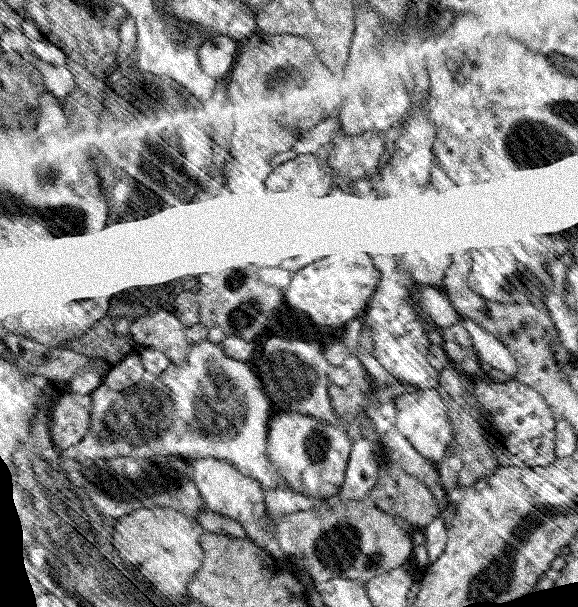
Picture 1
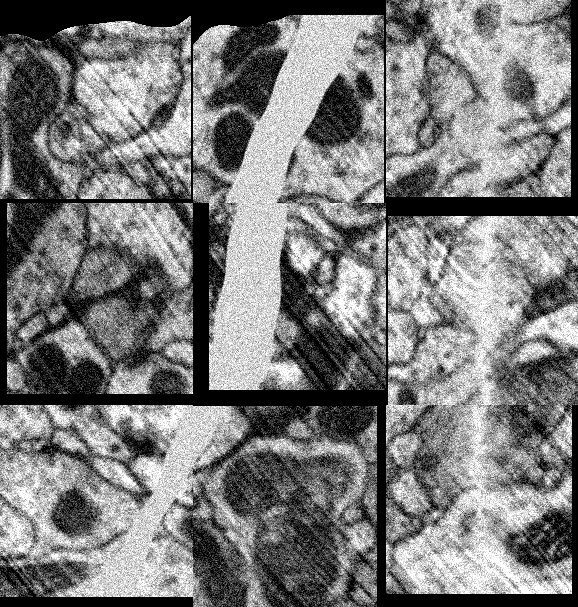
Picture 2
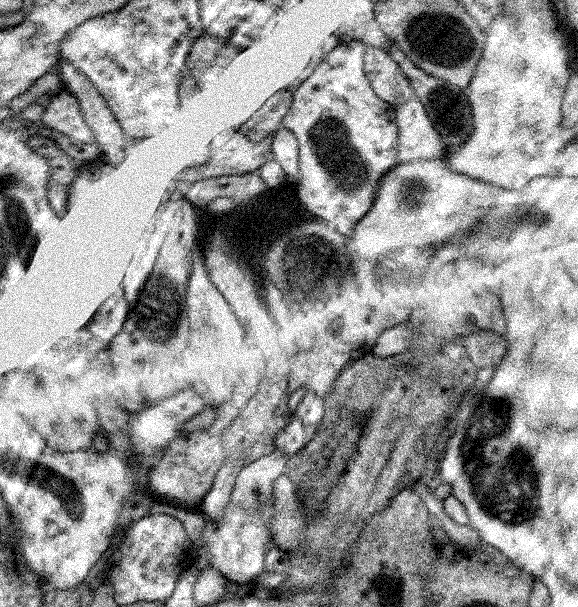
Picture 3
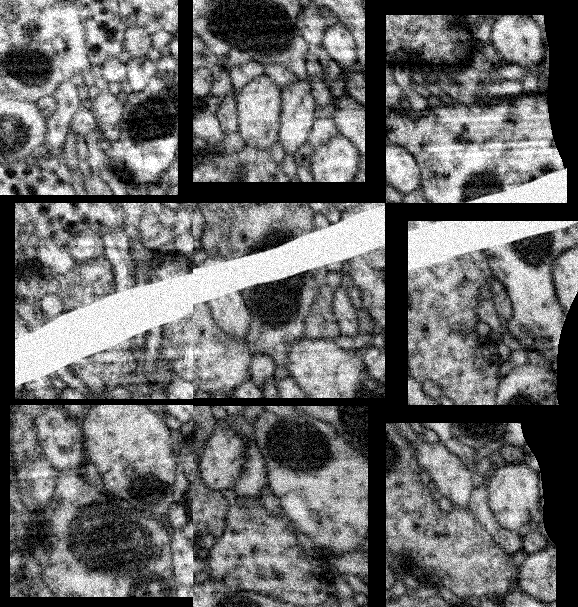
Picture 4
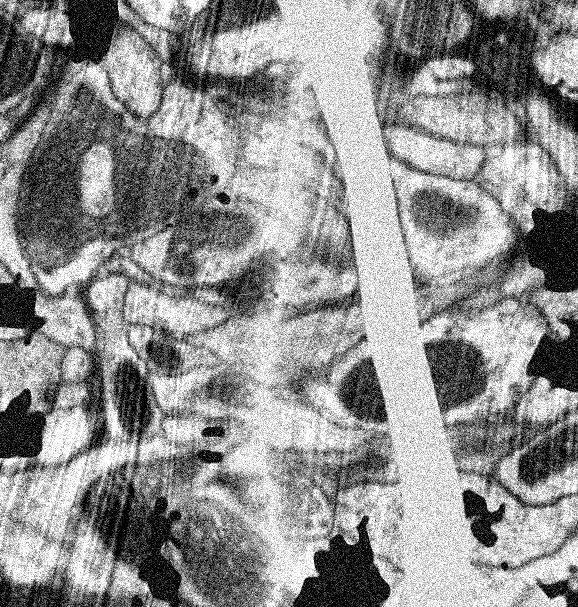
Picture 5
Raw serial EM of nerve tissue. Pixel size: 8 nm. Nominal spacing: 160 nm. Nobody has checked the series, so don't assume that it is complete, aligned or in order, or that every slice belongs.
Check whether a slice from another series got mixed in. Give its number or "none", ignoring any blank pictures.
4

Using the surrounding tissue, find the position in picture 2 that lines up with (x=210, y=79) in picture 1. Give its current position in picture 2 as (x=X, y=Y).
(x=523, y=365)

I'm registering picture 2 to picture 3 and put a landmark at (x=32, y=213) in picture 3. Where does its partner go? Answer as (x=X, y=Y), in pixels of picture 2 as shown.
(x=304, y=175)

